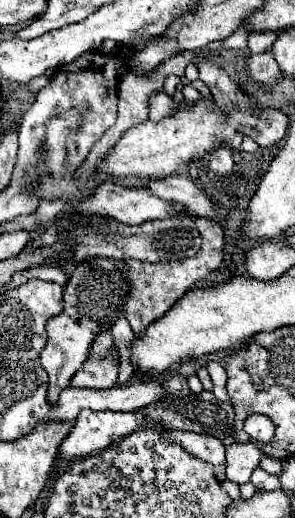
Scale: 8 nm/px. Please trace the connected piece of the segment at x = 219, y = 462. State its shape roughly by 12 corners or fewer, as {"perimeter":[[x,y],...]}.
{"perimeter":[[164,431],[166,441],[178,441],[192,455],[214,465],[226,479],[224,445],[216,437],[184,431]]}

